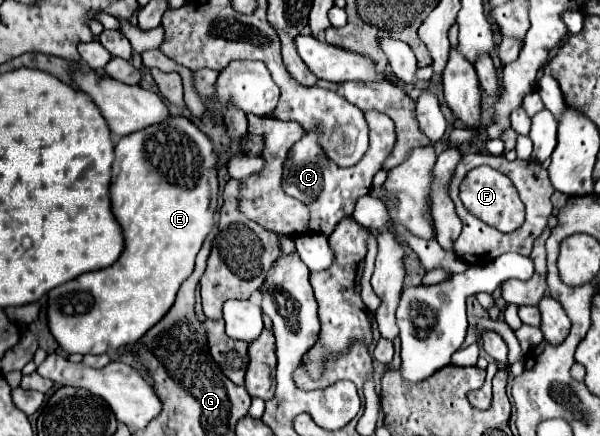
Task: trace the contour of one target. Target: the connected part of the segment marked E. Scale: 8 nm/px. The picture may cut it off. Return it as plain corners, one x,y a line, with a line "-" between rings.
186,117
166,119
164,123
130,133
118,141
116,159
112,163
110,201
112,215
124,235
124,251
114,265
84,273
48,293
48,329
62,351
98,355
132,345
166,315
174,305
182,281
194,271
196,255
214,225
218,197
218,175
214,165
216,151
212,141

